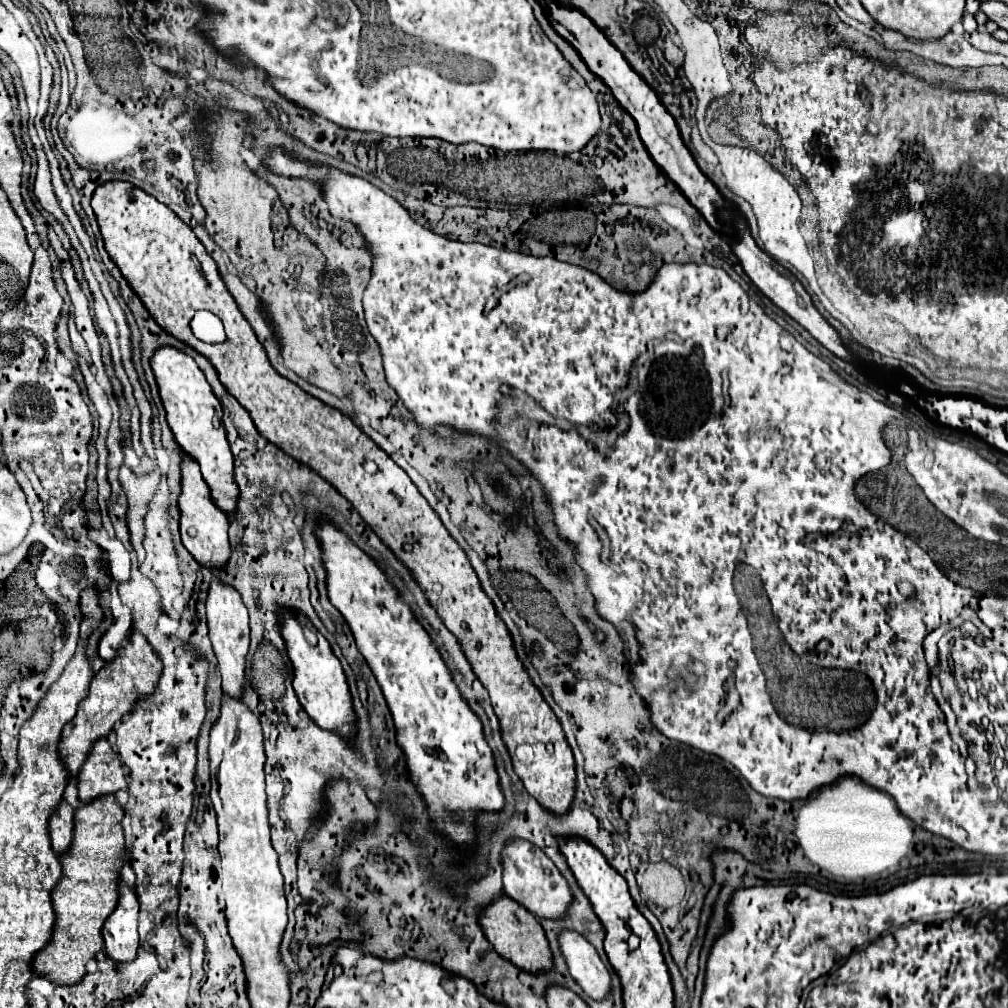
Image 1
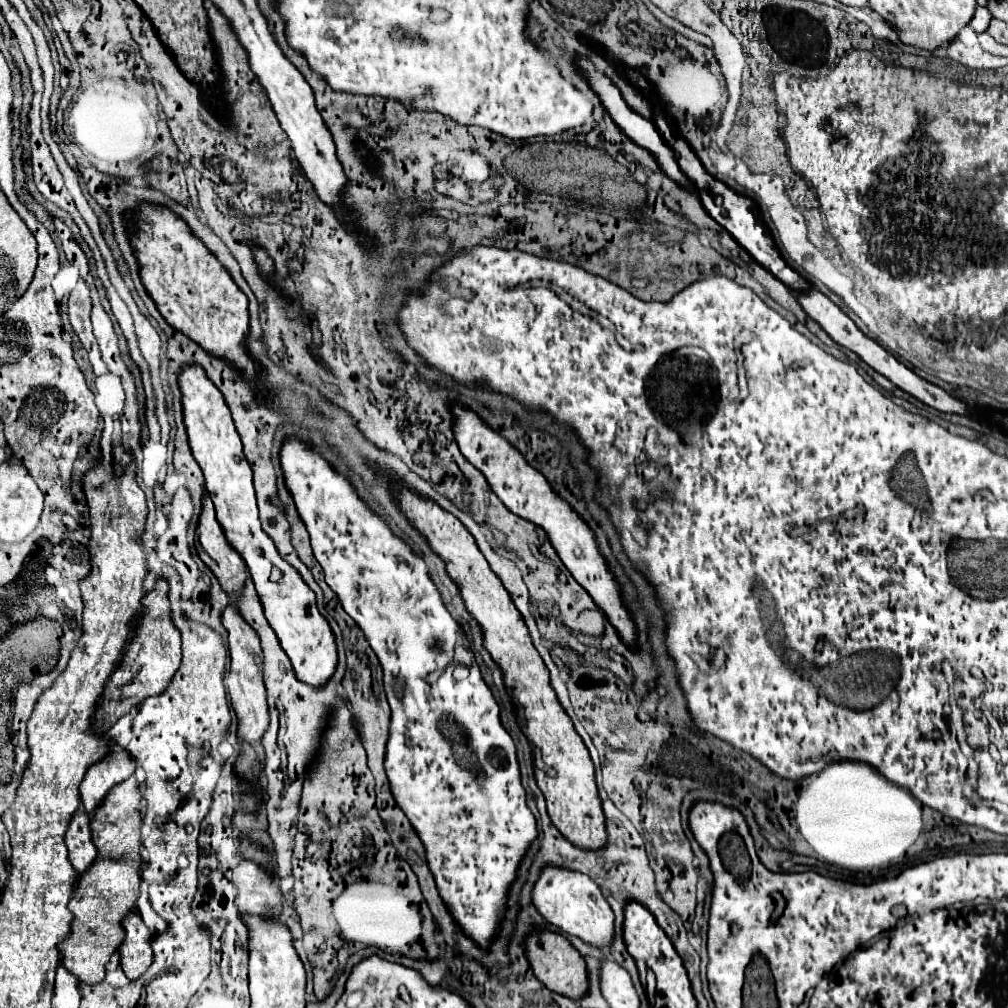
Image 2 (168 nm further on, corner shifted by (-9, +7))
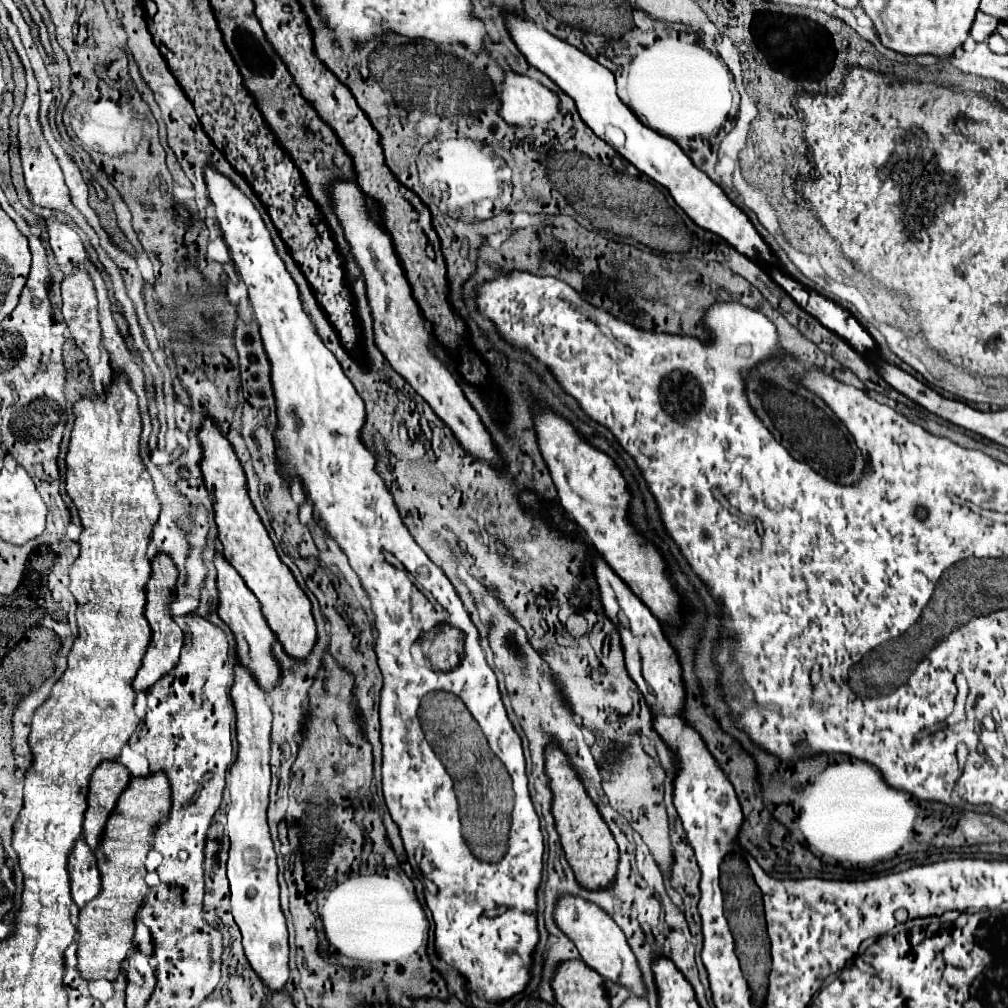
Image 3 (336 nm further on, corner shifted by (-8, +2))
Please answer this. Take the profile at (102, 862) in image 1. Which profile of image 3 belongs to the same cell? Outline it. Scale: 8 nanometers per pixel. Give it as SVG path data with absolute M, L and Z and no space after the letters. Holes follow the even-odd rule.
M164 772L147 777L132 777L112 810L102 842L96 850L98 872L102 880L100 894L80 910L78 922L78 970L86 980L116 980L132 948L134 920L146 894L144 860L150 850L150 836L170 814L170 782Z

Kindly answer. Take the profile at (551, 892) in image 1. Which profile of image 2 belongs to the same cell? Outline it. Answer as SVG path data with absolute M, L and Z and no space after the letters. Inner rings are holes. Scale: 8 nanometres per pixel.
M545 865L539 873L539 879L533 885L531 899L537 911L545 917L545 921L559 927L563 933L575 935L585 943L597 947L607 947L607 943L611 943L615 919L613 911L605 901L601 889L597 887L597 883L593 883L587 875L555 865Z

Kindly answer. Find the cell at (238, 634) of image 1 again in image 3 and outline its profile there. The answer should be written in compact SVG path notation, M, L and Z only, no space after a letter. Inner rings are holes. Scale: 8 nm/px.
M236 666L236 678L232 686L232 700L236 708L236 730L238 730L238 758L230 768L230 810L228 810L228 836L230 836L230 858L228 858L228 880L232 890L232 914L242 932L242 946L248 958L250 968L262 980L266 992L280 992L288 982L288 930L286 920L280 910L280 888L278 888L278 866L276 852L272 850L272 840L266 822L266 806L268 806L268 788L270 788L270 724L272 710L266 704L266 694L258 690L254 684L254 676L244 672L244 668Z

